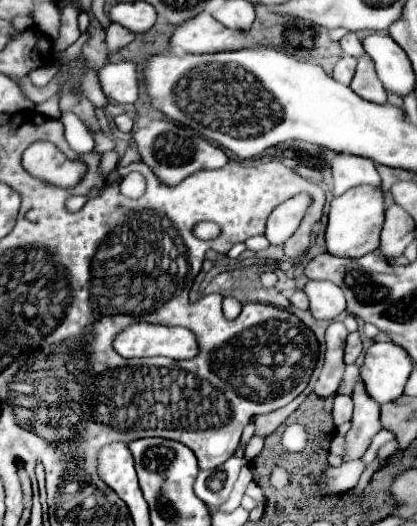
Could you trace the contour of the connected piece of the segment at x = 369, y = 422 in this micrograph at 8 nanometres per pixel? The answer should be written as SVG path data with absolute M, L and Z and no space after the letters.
M362 378L356 382L352 390L352 400L354 400L354 416L352 416L352 430L346 434L344 462L362 458L372 436L382 430L380 404L374 402L374 398L370 398Z

